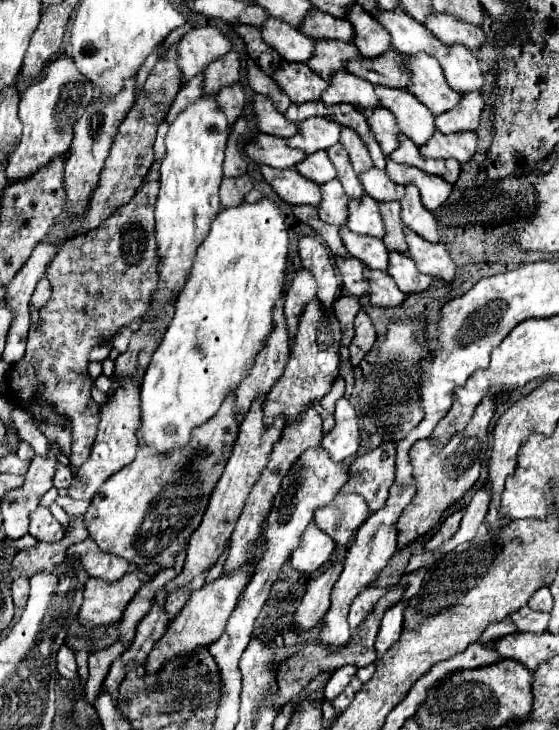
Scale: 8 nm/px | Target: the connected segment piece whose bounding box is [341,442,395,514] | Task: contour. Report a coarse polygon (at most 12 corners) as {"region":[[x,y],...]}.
{"region":[[395,446],[359,456],[343,494],[359,494],[369,514],[383,508],[395,480]]}

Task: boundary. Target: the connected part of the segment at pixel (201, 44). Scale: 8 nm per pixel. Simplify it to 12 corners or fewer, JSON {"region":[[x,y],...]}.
{"region":[[215,26],[193,28],[177,44],[181,84],[231,50]]}

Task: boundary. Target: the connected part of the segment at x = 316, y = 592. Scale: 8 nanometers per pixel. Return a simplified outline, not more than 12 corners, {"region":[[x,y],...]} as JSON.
{"region":[[343,564],[309,582],[293,612],[293,628],[311,630],[331,604]]}

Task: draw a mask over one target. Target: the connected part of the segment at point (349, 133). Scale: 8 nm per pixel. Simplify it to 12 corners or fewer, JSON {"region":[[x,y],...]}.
{"region":[[341,128],[341,144],[353,170],[363,174],[373,168],[367,146],[351,130]]}

